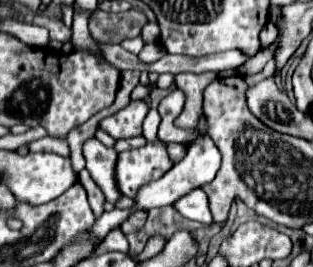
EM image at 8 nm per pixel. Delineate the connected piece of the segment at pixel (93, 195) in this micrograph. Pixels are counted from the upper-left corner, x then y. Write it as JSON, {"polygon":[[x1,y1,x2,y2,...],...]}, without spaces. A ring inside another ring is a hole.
{"polygon":[[82,170,82,174,80,174,80,184,84,186,84,190,86,190,86,194,88,194,88,202,90,202,90,206,92,206,92,212,94,212,96,216,100,216,100,214,104,212,104,208,102,208,102,204,104,204,102,190,94,184,94,180,90,180,90,174,86,174,84,170]]}

